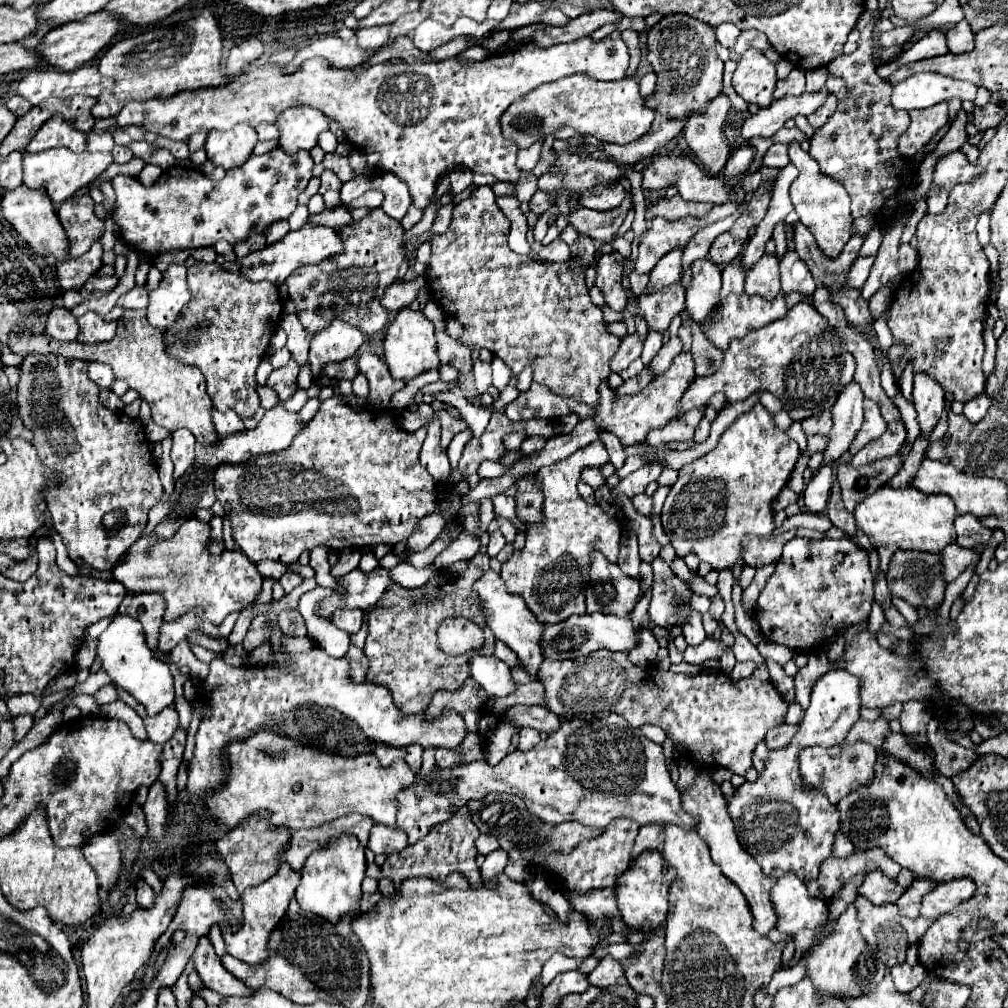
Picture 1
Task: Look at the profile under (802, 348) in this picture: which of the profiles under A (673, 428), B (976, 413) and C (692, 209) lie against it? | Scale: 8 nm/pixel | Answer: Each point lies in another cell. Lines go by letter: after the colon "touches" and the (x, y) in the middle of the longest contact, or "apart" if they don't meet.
A: touches (689, 409)
B: apart
C: apart

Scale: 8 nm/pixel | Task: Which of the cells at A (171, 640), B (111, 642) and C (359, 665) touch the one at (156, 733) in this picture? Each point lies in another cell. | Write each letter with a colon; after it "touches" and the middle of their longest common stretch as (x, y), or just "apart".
A: apart
B: touches (158, 713)
C: apart

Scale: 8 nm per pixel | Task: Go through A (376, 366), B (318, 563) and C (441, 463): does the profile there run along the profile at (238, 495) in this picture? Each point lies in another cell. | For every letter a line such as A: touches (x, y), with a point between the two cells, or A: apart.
A: touches (379, 408)
B: touches (321, 544)
C: touches (421, 462)

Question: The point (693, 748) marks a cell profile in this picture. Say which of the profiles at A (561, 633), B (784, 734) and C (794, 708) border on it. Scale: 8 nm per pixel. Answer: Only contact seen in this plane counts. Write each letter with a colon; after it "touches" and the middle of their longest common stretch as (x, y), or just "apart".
A: touches (587, 655)
B: touches (772, 728)
C: touches (786, 712)

